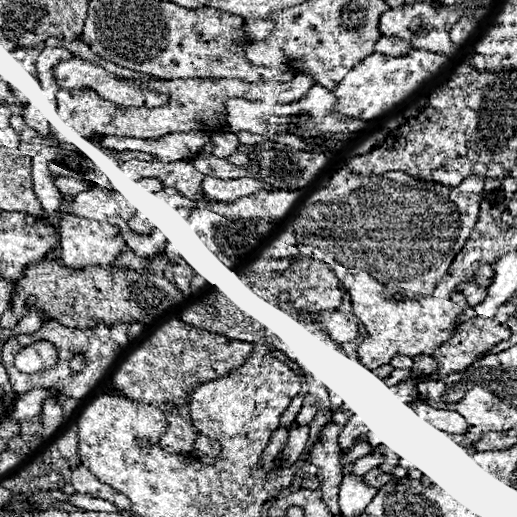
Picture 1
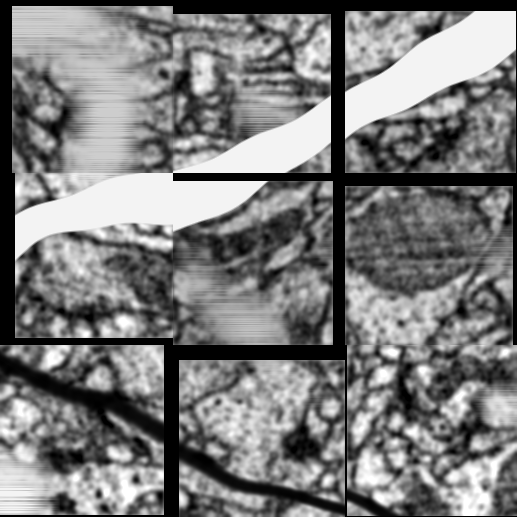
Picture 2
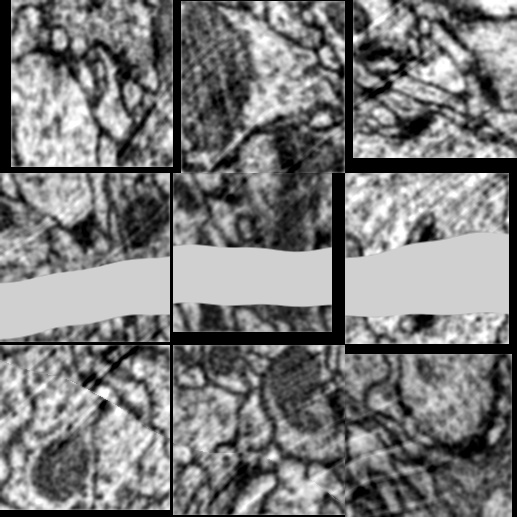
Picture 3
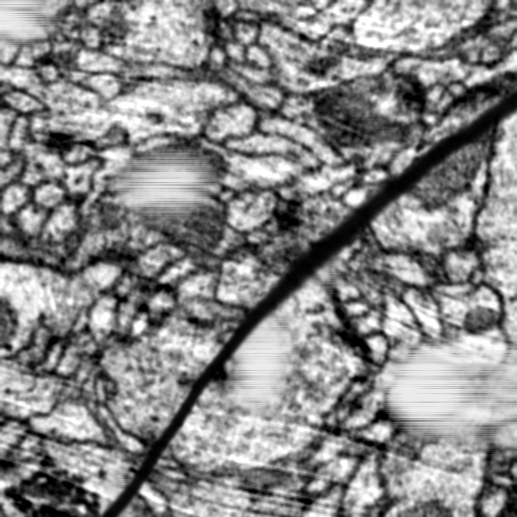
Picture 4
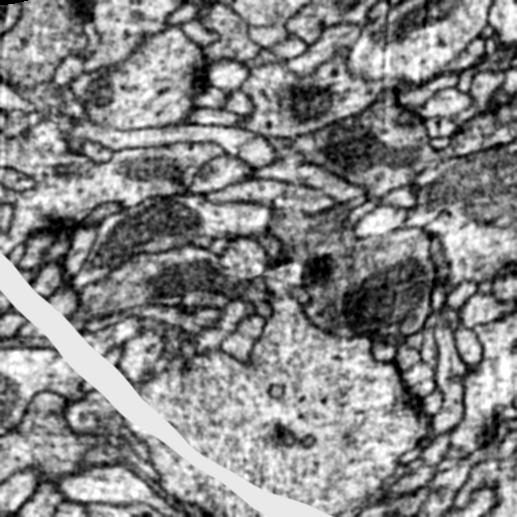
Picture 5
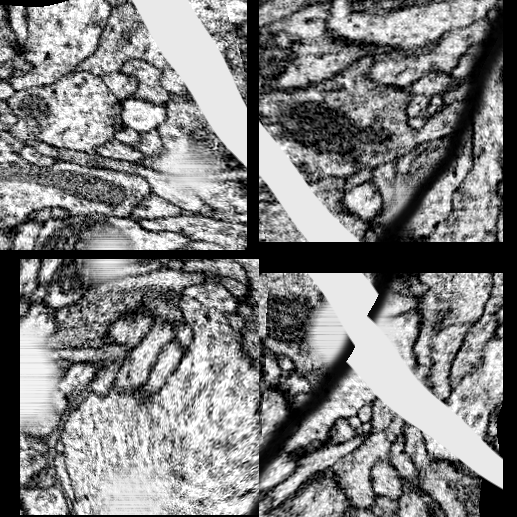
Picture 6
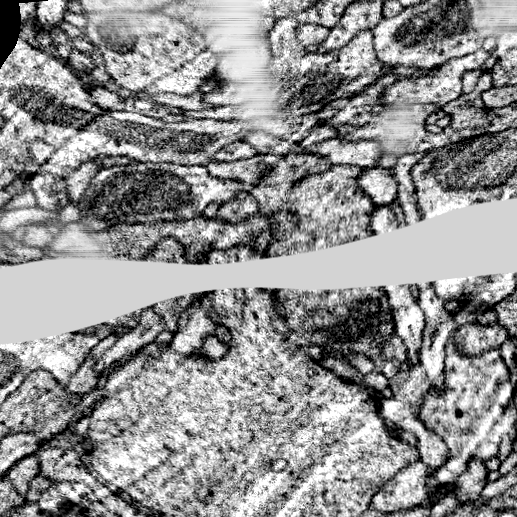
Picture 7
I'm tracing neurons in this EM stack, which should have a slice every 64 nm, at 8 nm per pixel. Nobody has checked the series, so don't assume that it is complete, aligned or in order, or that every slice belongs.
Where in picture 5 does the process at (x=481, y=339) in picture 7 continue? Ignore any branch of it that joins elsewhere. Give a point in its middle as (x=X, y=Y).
(x=480, y=309)

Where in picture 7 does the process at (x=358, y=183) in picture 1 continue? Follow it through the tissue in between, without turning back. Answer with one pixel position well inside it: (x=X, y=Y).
(x=464, y=181)

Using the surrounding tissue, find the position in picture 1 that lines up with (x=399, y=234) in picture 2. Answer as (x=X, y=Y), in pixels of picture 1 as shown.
(x=370, y=220)

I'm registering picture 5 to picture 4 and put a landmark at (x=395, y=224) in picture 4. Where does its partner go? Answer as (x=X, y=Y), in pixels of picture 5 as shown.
(x=465, y=270)

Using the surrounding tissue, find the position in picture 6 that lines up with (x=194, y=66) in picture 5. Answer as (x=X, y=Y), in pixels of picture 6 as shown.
(x=114, y=109)

